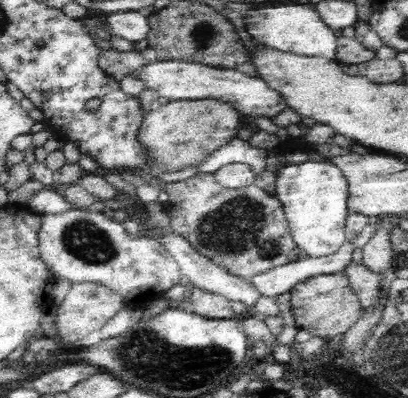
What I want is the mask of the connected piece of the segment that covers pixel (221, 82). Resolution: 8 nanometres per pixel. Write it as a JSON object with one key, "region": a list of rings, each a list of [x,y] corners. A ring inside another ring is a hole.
{"region":[[[156,60],[137,67],[129,74],[143,82],[143,89],[157,91],[160,97],[167,97],[170,101],[211,98],[233,106],[243,117],[275,117],[288,106],[283,96],[271,89],[264,79],[251,77],[235,69],[221,69],[183,60]]]}

